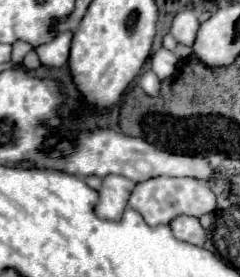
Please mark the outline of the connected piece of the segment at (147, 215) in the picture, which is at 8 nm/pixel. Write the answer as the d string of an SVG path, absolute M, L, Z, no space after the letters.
M154 177L142 183L136 183L136 189L130 195L128 205L136 209L148 225L168 225L178 215L190 215L190 217L202 217L216 213L216 195L214 191L190 177Z

